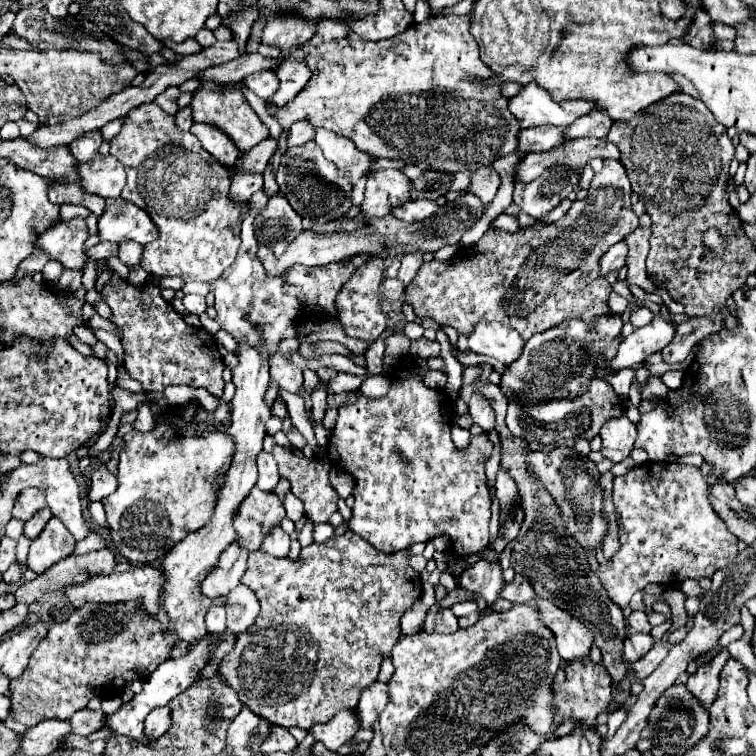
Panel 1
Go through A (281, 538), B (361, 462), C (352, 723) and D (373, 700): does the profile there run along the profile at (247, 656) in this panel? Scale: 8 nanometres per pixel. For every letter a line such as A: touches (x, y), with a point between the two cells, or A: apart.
A: touches (272, 555)
B: touches (373, 546)
C: touches (333, 716)
D: touches (362, 691)

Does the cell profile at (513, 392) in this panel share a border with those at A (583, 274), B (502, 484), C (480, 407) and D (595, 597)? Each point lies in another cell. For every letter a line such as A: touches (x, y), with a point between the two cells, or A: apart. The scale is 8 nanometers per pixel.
A: touches (570, 319)
B: apart
C: apart
D: touches (503, 394)

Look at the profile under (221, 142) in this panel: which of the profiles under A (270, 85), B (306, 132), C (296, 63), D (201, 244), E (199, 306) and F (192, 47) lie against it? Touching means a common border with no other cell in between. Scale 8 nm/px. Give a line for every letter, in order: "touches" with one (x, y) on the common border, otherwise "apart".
A: apart
B: apart
C: apart
D: touches (208, 151)
E: apart
F: apart

